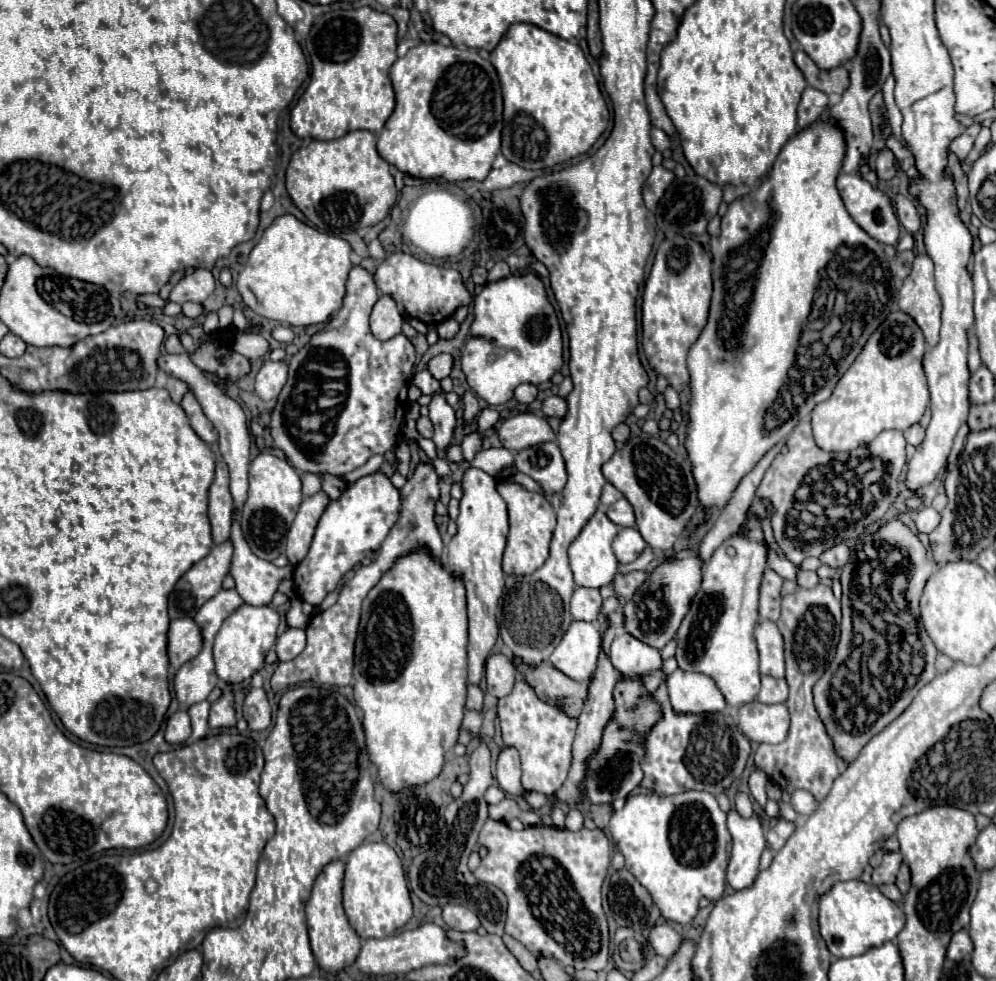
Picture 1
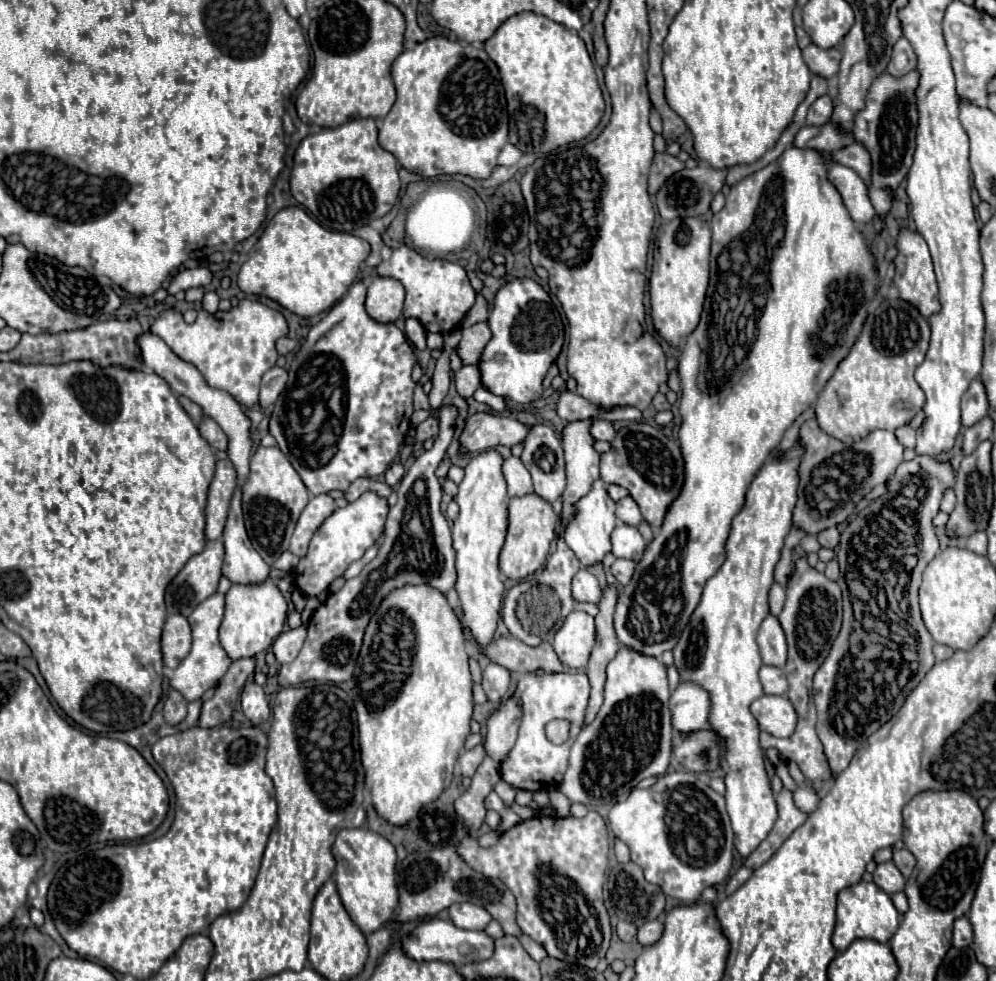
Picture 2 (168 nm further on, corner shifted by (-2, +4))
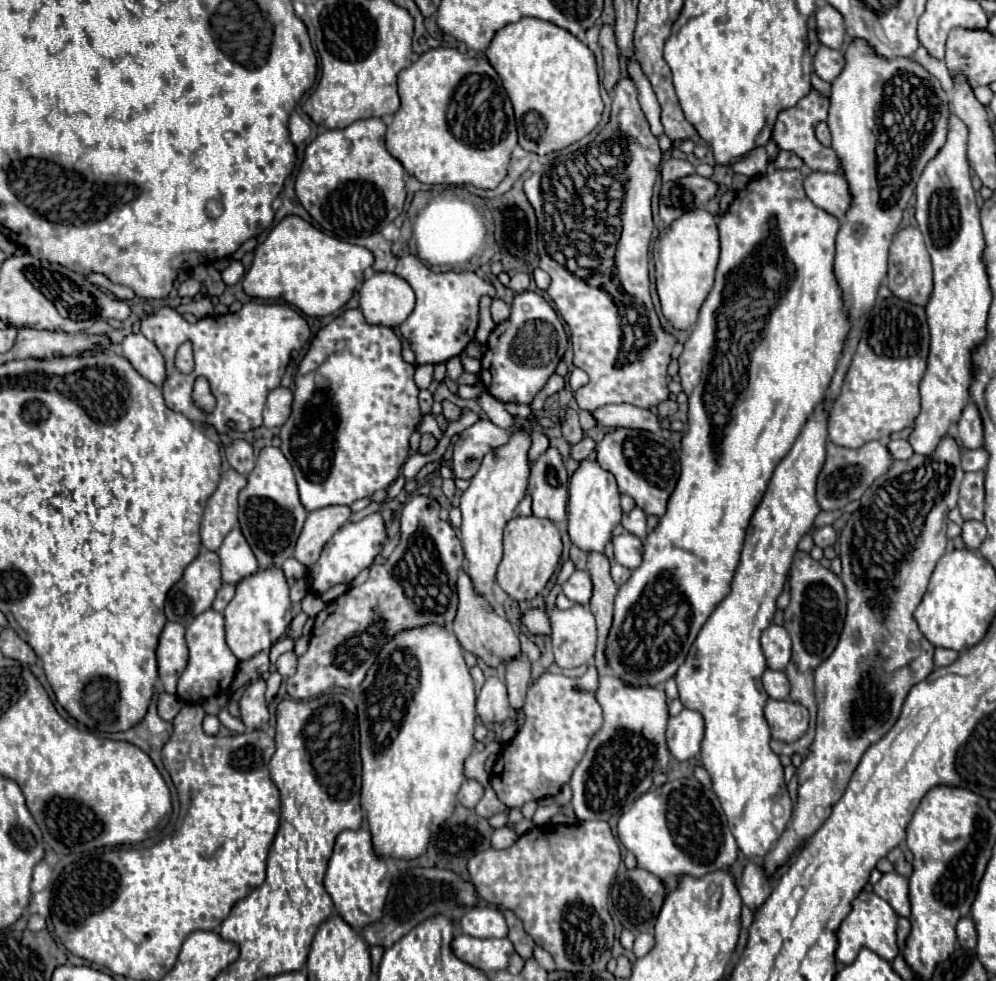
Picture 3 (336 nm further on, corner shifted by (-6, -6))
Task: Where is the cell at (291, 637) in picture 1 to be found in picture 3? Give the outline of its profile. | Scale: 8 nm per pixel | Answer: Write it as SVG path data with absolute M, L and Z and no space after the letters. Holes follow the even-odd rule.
M288 651L288 653L280 655L278 661L276 661L276 669L278 669L278 673L280 673L282 677L294 675L294 673L296 673L296 665L298 665L298 657L296 657L294 651Z

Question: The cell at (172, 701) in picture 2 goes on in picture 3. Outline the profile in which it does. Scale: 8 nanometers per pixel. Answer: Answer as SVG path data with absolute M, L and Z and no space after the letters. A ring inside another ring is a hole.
M160 693L158 695L158 715L164 721L172 721L176 717L176 713L180 711L182 703L176 695L168 695L168 693Z

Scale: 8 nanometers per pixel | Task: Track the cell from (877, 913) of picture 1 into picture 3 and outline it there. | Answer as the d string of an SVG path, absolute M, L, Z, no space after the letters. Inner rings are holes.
M860 891L858 897L850 903L850 907L852 907L850 913L846 915L846 919L840 923L836 931L836 939L838 939L838 949L834 955L836 961L840 965L850 965L862 947L872 949L886 961L894 961L894 957L898 955L898 945L896 945L898 917L894 909L884 899L880 899L876 893L868 893L868 891Z

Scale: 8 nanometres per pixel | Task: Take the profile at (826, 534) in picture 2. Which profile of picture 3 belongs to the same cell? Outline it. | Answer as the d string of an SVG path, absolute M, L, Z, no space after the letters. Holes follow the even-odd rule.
M828 525L816 529L816 531L812 533L812 537L814 537L814 543L816 543L818 547L822 547L822 549L836 543L836 531L834 531L832 527L828 527Z

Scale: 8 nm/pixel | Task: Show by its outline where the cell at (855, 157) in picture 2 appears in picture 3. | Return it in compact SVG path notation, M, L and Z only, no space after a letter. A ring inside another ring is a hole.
M812 89L806 97L802 97L794 107L788 107L788 109L782 109L778 113L778 119L774 123L774 129L772 129L772 137L770 141L776 143L778 149L782 151L792 151L794 155L798 155L804 165L808 165L812 171L830 171L830 173L836 173L838 171L838 157L836 153L830 149L830 147L824 147L816 135L814 135L814 129L820 121L826 119L828 115L828 107L830 107L830 101L828 97L820 95L816 89Z

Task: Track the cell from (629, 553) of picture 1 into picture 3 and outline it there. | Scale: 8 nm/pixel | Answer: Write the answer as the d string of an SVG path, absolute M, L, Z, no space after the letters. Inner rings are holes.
M622 533L618 537L614 537L614 559L616 563L628 567L628 569L636 569L642 563L642 541L638 537L634 537L632 533Z

